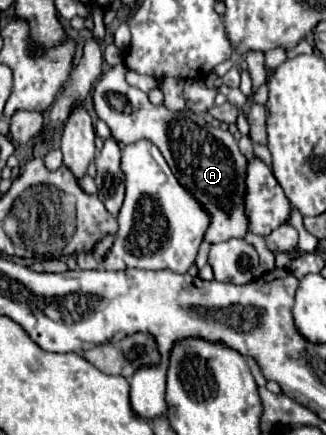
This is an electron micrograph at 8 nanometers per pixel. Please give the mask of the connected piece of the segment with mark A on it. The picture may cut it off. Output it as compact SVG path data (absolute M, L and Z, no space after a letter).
M114 66L112 70L104 72L102 78L96 82L94 86L94 110L98 114L100 120L104 120L112 132L112 138L118 140L118 144L132 144L136 140L150 140L154 142L162 156L166 158L170 170L174 172L174 176L178 178L178 182L202 204L202 208L206 208L206 212L210 212L210 226L206 230L204 240L214 244L214 242L222 242L222 240L230 240L230 238L244 238L248 232L248 220L246 220L246 156L240 154L238 144L234 140L234 136L228 130L222 128L214 128L212 124L208 124L202 114L194 114L190 110L186 112L170 112L164 104L162 106L154 106L150 104L148 96L130 86L124 80L126 68L124 66Z

